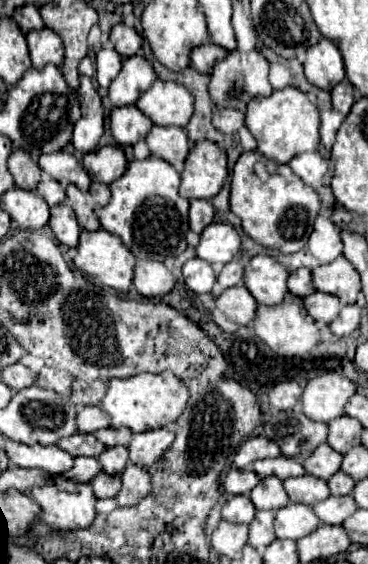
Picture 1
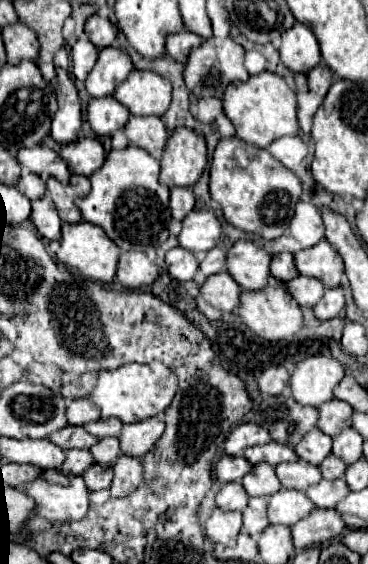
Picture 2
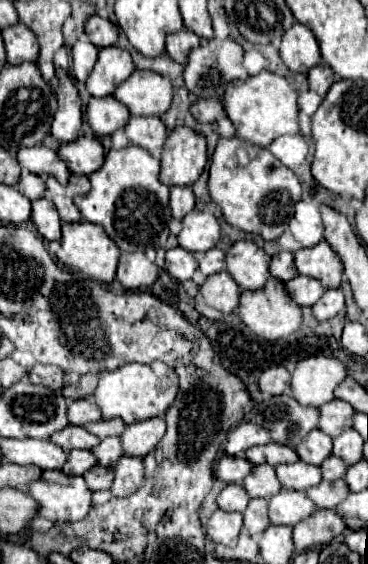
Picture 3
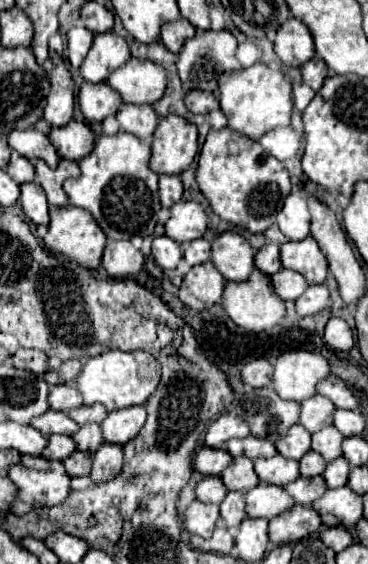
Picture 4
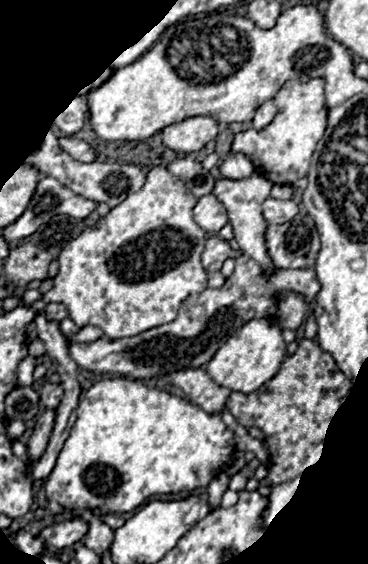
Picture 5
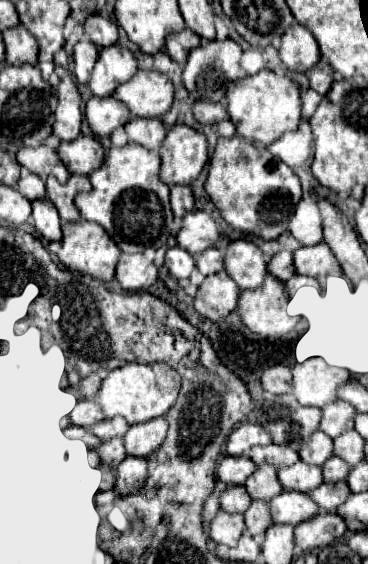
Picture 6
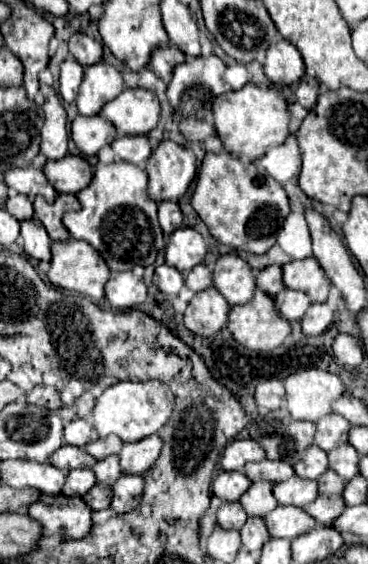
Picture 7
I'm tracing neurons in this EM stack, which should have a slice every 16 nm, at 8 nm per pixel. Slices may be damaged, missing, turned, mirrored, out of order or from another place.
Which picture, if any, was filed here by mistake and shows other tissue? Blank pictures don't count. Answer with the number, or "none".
5

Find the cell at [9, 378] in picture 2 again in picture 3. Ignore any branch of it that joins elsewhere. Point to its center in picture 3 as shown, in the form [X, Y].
[6, 372]

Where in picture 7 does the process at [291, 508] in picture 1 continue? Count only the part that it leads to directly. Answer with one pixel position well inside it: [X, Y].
[286, 522]

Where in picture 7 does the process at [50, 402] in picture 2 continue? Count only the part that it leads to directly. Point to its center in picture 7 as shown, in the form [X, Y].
[24, 432]

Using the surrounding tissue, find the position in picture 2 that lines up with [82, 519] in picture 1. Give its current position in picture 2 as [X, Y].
[74, 512]

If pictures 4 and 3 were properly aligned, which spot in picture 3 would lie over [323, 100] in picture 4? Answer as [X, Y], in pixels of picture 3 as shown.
[331, 105]

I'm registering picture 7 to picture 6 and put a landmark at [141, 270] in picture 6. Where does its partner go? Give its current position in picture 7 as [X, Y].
[131, 288]

